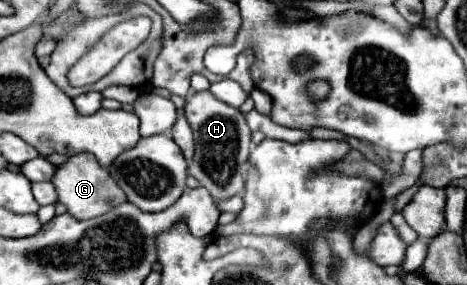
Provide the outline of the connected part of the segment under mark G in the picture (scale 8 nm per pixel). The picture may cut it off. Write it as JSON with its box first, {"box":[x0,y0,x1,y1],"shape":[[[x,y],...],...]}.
{"box":[51,154,127,220],"shape":[[[75,154],[71,158],[67,158],[61,166],[57,166],[53,178],[51,178],[59,202],[67,206],[67,212],[79,220],[89,220],[95,218],[99,214],[105,214],[107,210],[119,206],[119,202],[127,200],[123,190],[119,190],[119,186],[115,186],[115,180],[111,178],[109,170],[99,166],[99,162],[91,156],[91,154]]]}

